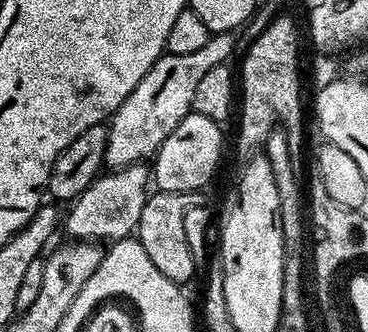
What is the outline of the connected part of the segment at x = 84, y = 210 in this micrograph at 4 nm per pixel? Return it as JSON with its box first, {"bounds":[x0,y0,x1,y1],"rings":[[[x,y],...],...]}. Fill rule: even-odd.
{"bounds":[64,163,152,242],"rings":[[[145,163],[130,164],[127,168],[110,170],[99,175],[98,179],[90,183],[79,194],[78,199],[69,205],[70,213],[67,216],[65,213],[64,216],[64,232],[66,228],[67,237],[91,242],[127,239],[137,229],[140,210],[144,210],[151,184],[152,172]]]}

